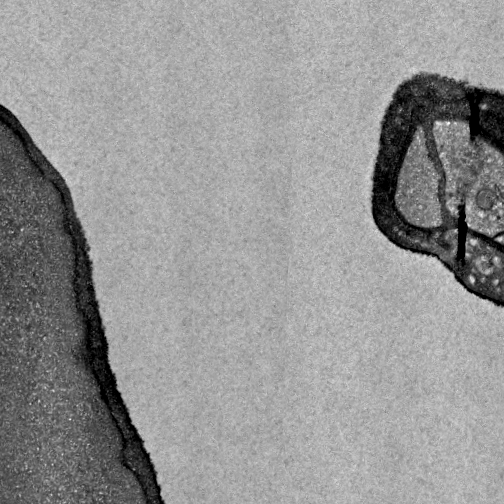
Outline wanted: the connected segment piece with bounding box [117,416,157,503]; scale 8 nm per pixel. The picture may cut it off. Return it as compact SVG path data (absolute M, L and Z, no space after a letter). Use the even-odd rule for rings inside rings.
M127 416L117 417L117 428L122 441L122 461L139 477L147 496L156 503L157 490L151 467Z

